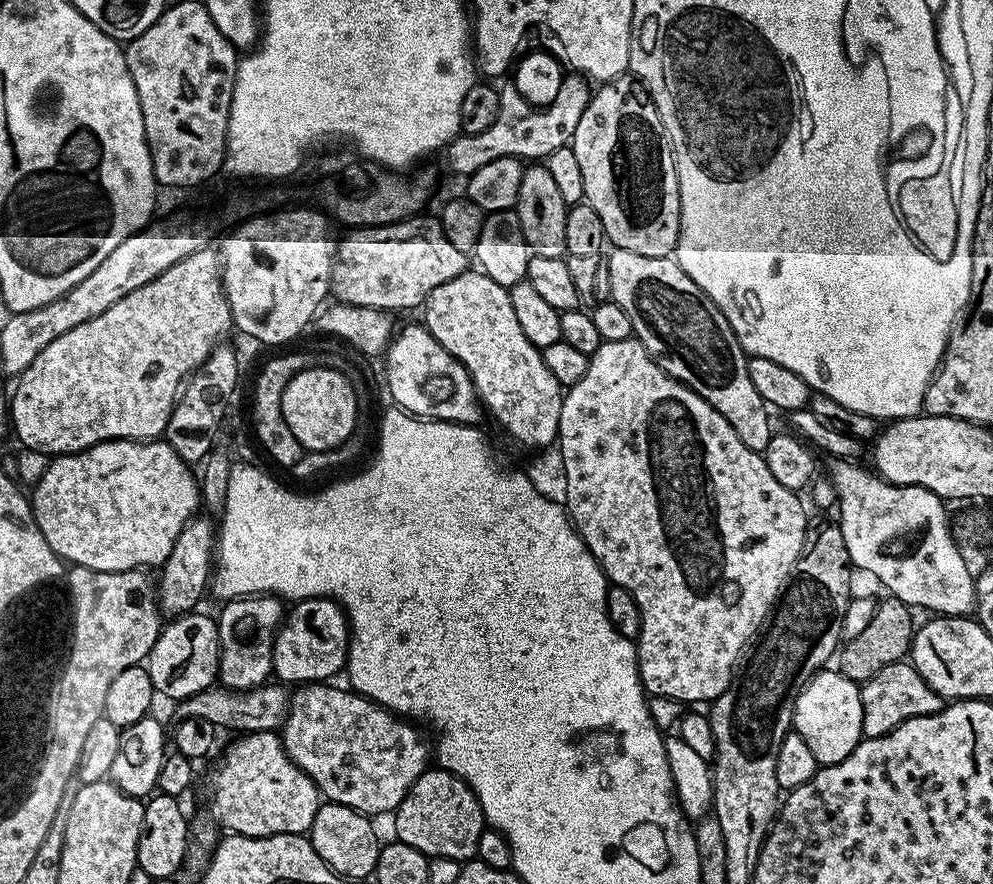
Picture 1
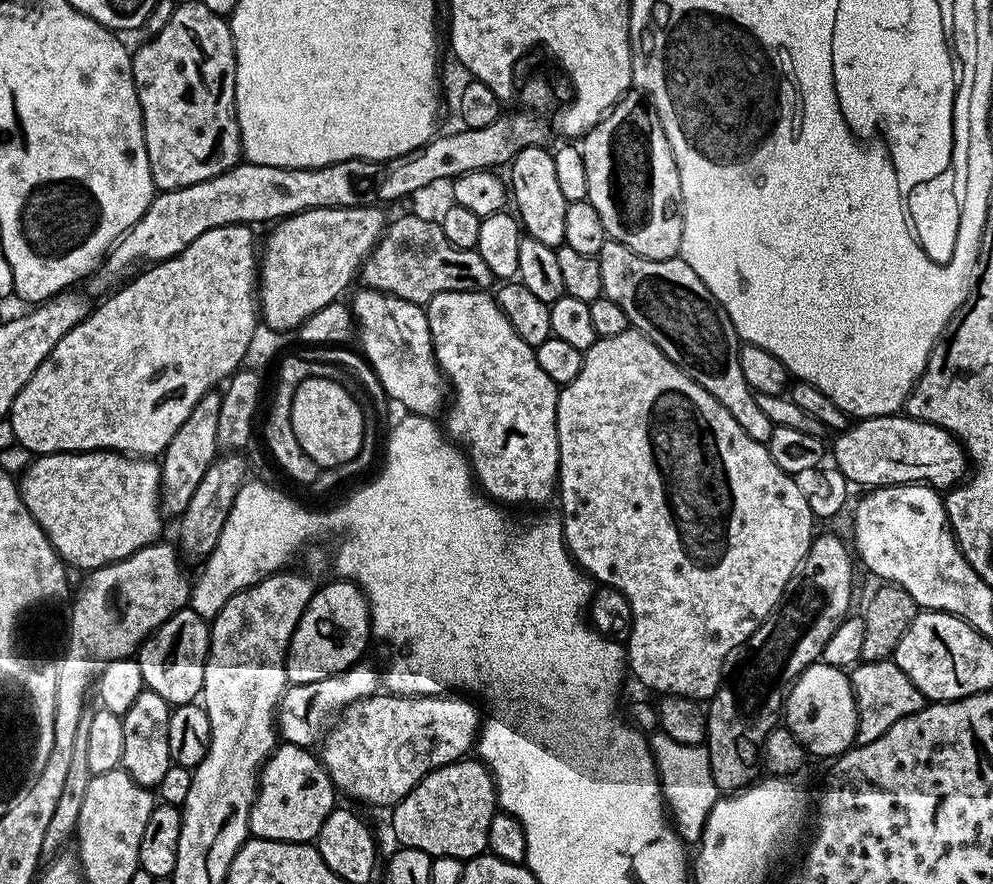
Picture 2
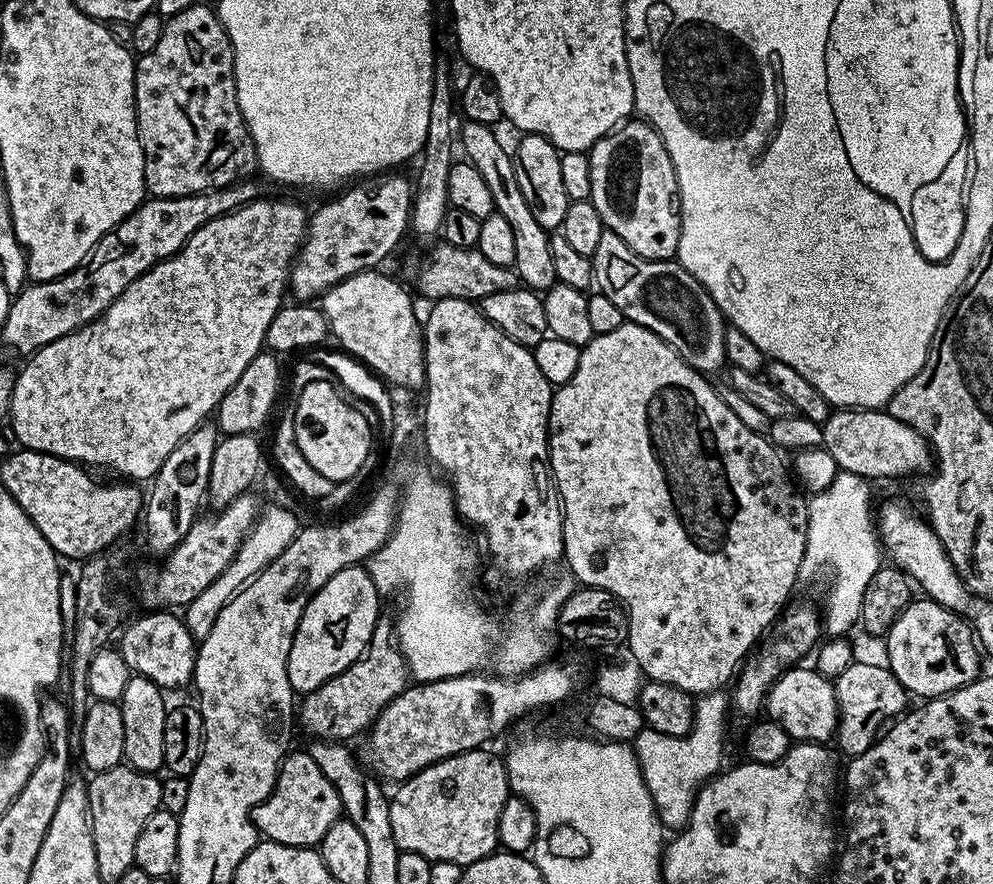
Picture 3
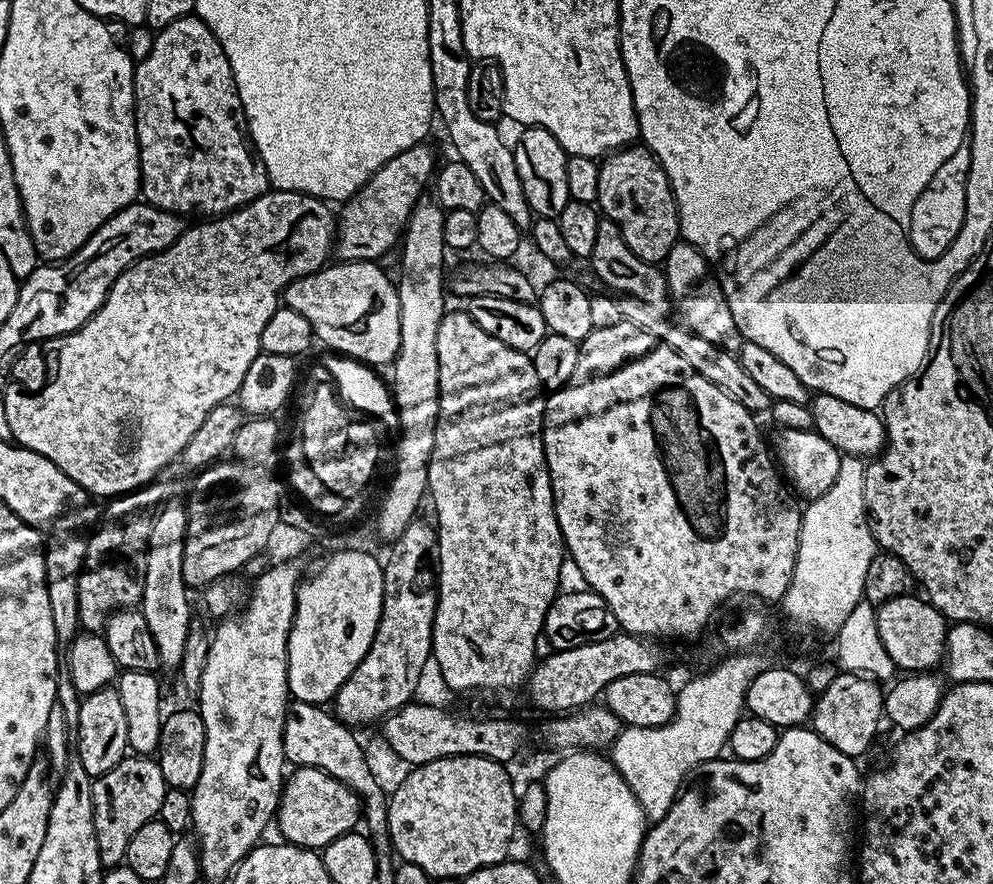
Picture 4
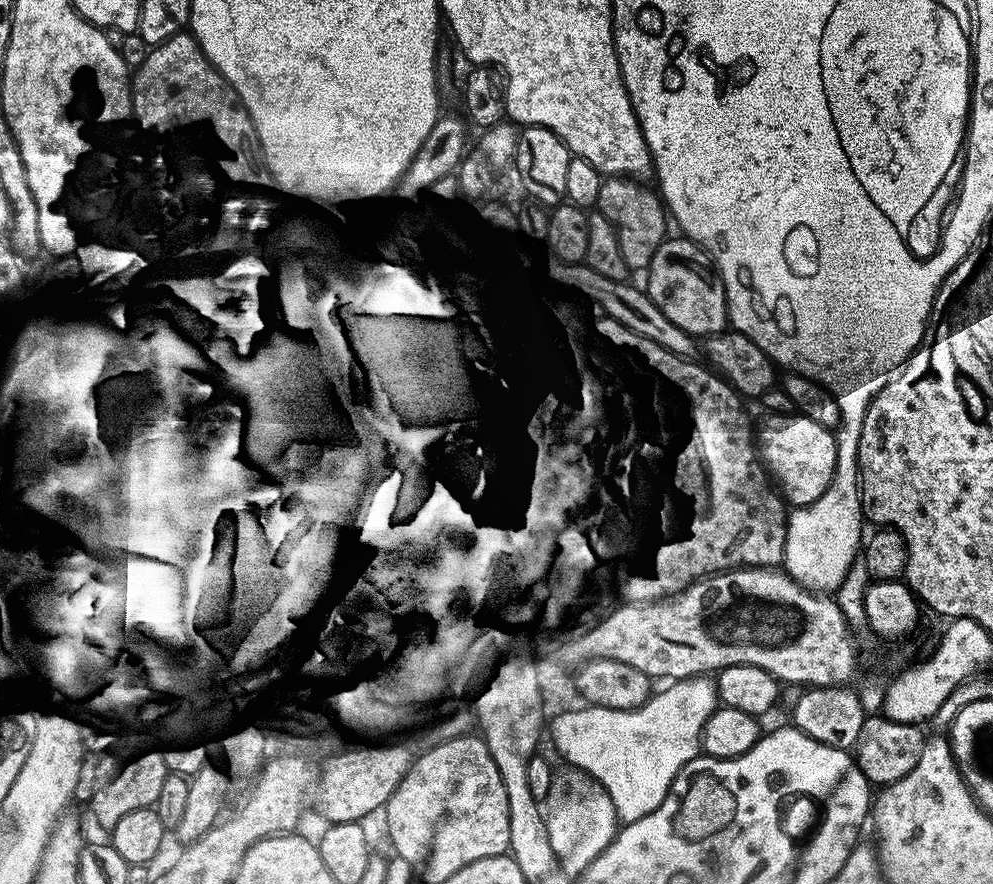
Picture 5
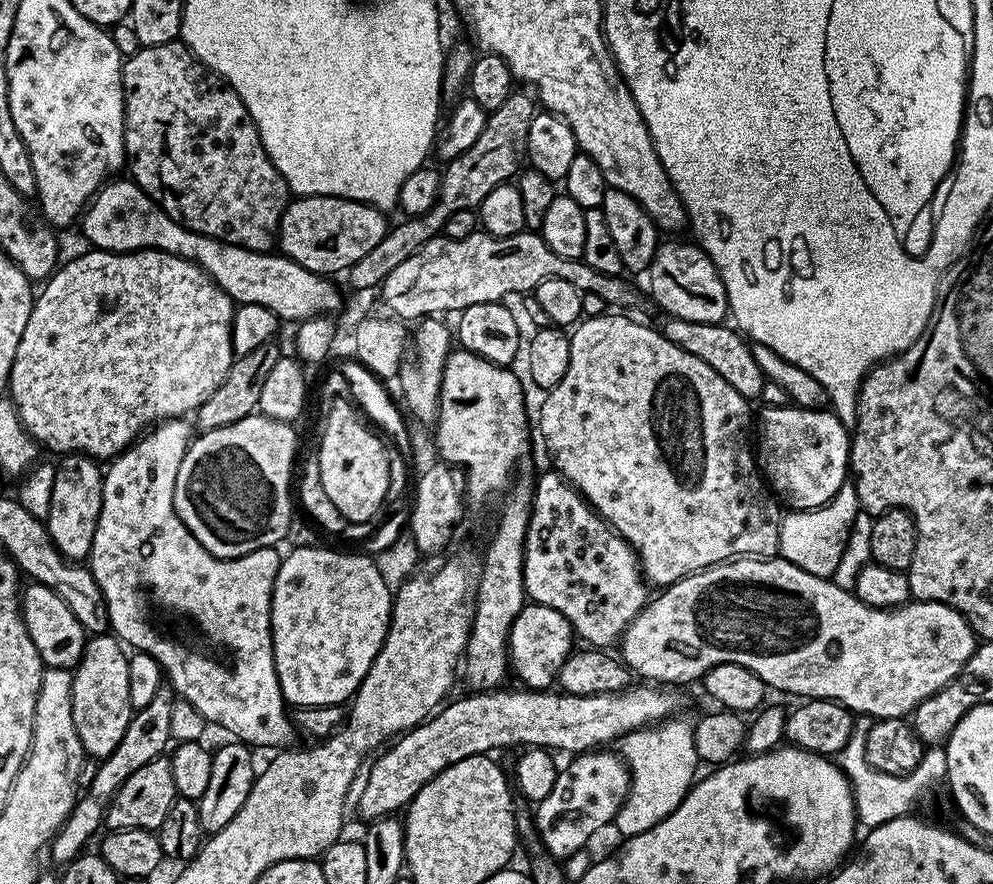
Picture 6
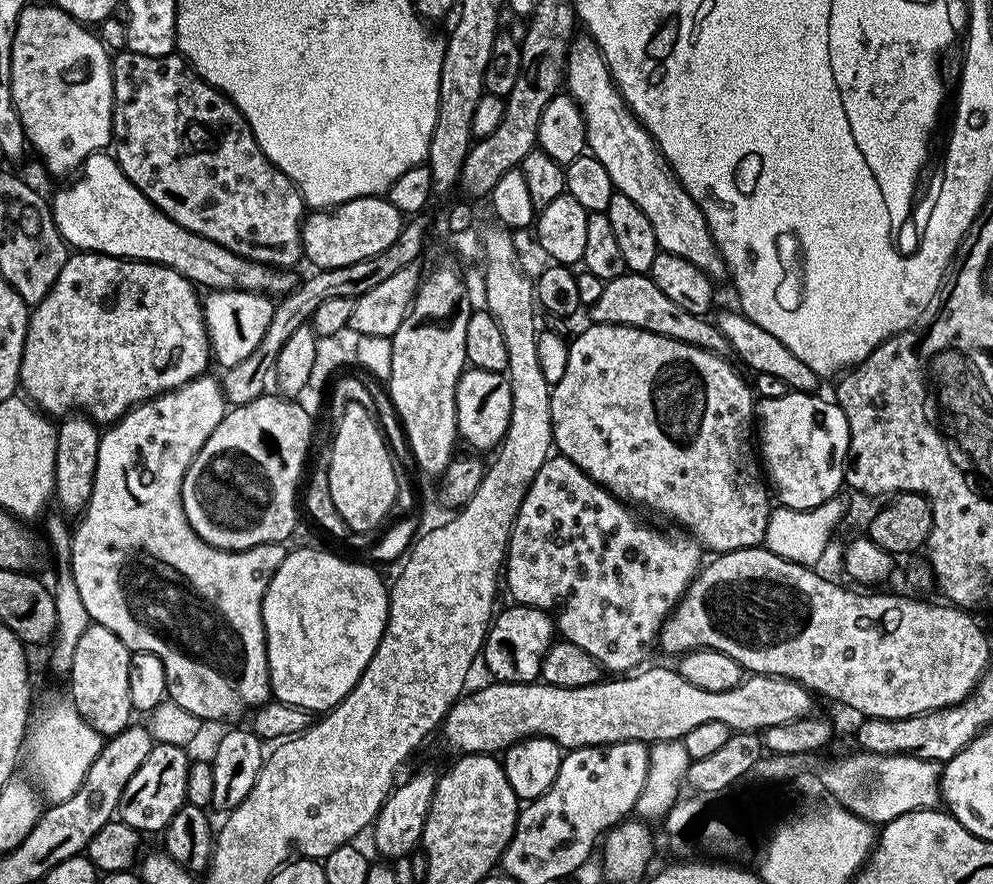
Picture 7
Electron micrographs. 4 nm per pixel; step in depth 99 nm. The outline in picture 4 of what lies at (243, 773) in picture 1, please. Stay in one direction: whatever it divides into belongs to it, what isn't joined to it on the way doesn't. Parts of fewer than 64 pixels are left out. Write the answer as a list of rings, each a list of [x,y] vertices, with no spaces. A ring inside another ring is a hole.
[[[311,766],[297,767],[297,772],[287,777],[280,794],[280,807],[276,809],[274,817],[275,827],[280,827],[280,832],[285,841],[290,844],[297,844],[300,848],[311,848],[322,850],[334,838],[353,831],[361,823],[362,809],[360,798],[355,792],[351,792],[345,784],[338,782],[333,776],[327,776],[322,770]]]

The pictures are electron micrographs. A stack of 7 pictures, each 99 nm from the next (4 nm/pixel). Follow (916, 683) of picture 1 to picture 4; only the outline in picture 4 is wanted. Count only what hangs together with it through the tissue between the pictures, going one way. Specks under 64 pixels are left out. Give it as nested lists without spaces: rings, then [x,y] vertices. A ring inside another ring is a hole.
[[[841,671],[834,678],[834,682],[830,682],[830,686],[826,686],[826,690],[815,697],[810,717],[810,727],[822,739],[830,742],[830,746],[834,746],[834,750],[842,750],[842,754],[860,758],[860,755],[871,746],[872,739],[875,738],[876,731],[880,728],[880,720],[882,724],[884,694],[885,689],[876,680],[866,675]]]

